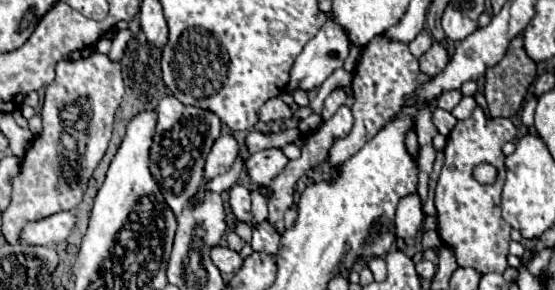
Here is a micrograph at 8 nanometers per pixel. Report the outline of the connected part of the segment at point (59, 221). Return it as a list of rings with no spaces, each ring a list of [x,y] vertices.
[[[70,211],[54,213],[40,221],[30,221],[20,231],[20,241],[28,243],[28,245],[52,247],[52,245],[68,239],[74,225],[76,225],[76,217]]]

